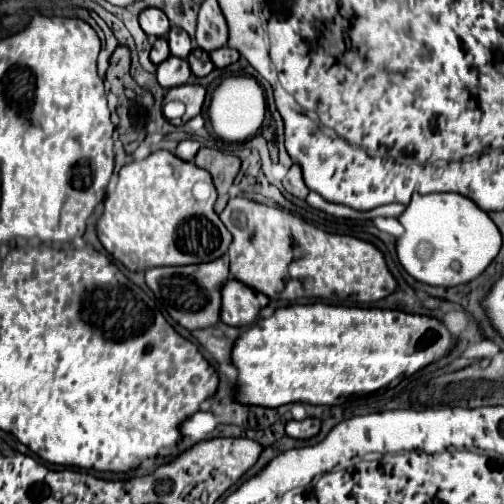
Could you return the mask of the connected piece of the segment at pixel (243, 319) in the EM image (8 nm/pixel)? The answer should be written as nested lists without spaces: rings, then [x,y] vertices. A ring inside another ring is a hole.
[[[228,280],[222,288],[222,322],[228,326],[250,326],[258,320],[260,310],[266,308],[270,298],[244,286],[238,280]]]

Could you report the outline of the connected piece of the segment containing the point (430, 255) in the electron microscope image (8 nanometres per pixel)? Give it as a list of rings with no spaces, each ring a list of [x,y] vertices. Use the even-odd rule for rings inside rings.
[[[444,192],[444,194],[414,194],[412,202],[406,206],[404,214],[398,218],[400,224],[406,228],[406,234],[398,238],[396,242],[396,252],[400,264],[406,268],[410,276],[414,276],[420,282],[432,284],[432,286],[458,286],[466,284],[474,278],[478,278],[488,264],[498,256],[502,248],[502,236],[498,226],[490,220],[490,216],[480,210],[470,198],[464,198],[454,192]],[[459,264],[458,270],[454,267]]]

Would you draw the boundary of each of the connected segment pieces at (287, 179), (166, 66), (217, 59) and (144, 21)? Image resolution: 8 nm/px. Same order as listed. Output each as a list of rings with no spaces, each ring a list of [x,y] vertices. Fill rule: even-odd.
[[[294,164],[290,170],[288,170],[288,174],[284,176],[284,180],[282,180],[282,184],[284,184],[284,188],[286,188],[286,192],[290,192],[292,196],[296,196],[296,198],[306,198],[308,196],[308,186],[304,184],[304,178],[302,178],[302,170],[300,170],[300,166],[298,164]]]
[[[176,56],[166,58],[162,64],[158,64],[158,70],[156,70],[158,84],[160,84],[164,90],[186,84],[188,78],[190,78],[190,74],[192,74],[192,72],[190,72],[188,62],[182,60],[182,58],[176,58]]]
[[[224,46],[224,48],[218,48],[218,50],[210,52],[210,58],[212,58],[212,62],[214,62],[214,66],[216,66],[216,68],[226,68],[228,64],[236,62],[236,60],[240,58],[240,54],[238,54],[236,50],[232,50],[232,48]]]
[[[146,8],[142,14],[140,14],[140,26],[142,30],[152,36],[152,38],[162,38],[168,34],[168,28],[170,28],[170,20],[168,16],[158,10],[158,8]]]

